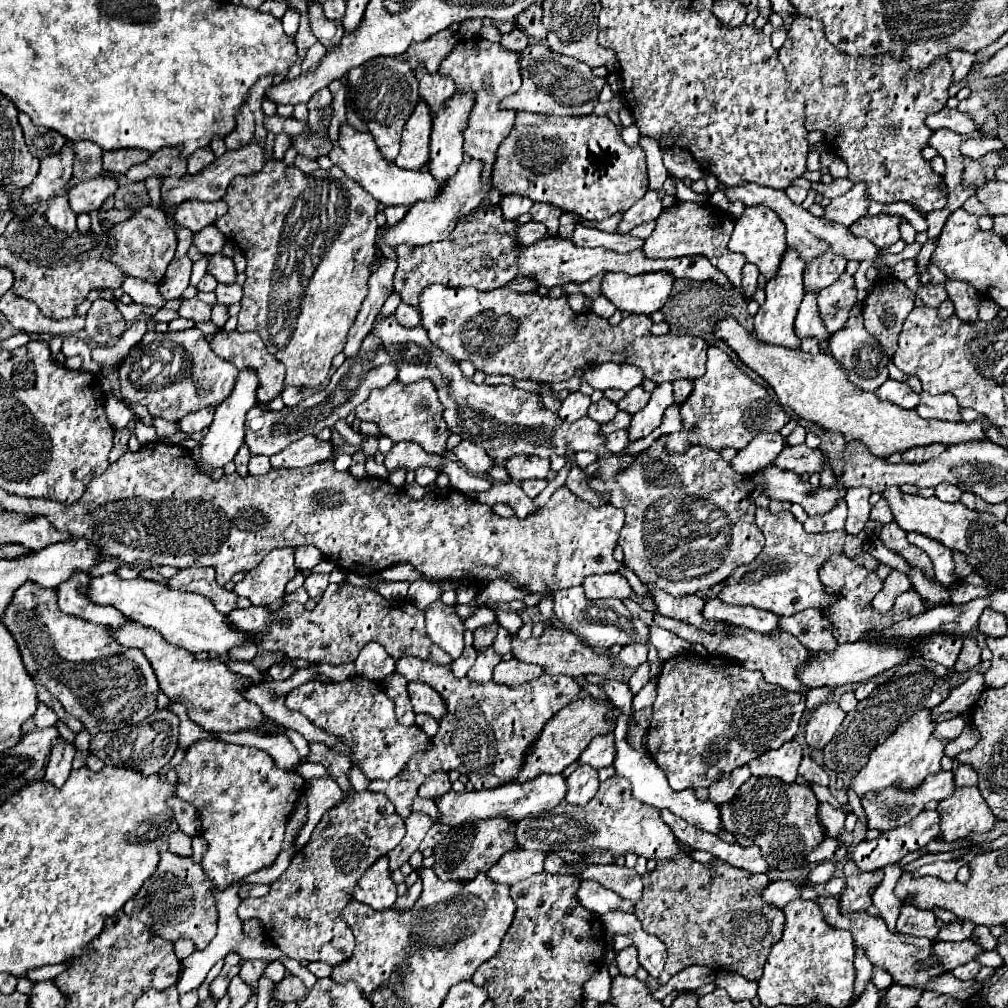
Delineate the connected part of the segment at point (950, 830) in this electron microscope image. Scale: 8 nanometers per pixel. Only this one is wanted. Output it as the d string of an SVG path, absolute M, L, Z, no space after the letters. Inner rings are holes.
M956 787L952 797L940 801L938 813L944 841L956 841L972 833L986 833L996 823L996 817L990 813L990 807L976 787Z

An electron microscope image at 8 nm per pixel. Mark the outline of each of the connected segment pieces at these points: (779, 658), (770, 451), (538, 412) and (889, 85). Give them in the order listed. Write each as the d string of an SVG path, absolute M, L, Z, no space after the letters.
M626 597L622 599L622 603L628 607L628 611L632 613L632 617L644 621L646 625L656 625L656 627L664 627L672 633L676 633L678 637L690 641L690 643L702 643L710 655L716 655L716 657L726 657L726 659L732 659L740 665L744 665L746 669L758 669L762 671L764 679L768 683L776 683L788 691L794 691L794 693L800 693L800 695L808 695L810 689L802 685L800 677L798 677L798 667L808 663L812 659L812 653L790 633L784 633L784 631L778 631L778 633L754 633L746 627L734 627L730 633L722 633L722 635L712 635L712 633L706 633L704 629L696 629L688 623L682 623L682 621L676 621L672 617L666 617L666 615L660 615L660 613L654 613L654 611L644 611L634 599Z
M760 433L750 441L750 445L730 461L734 471L740 475L752 475L762 471L766 465L774 463L774 457L784 449L784 439L780 433Z
M394 313L392 315L376 315L370 335L376 335L382 341L382 347L388 351L392 361L398 367L400 383L414 383L422 377L432 379L438 389L440 403L444 407L444 421L452 433L458 433L464 441L472 441L482 447L496 461L510 459L514 455L536 455L536 457L552 457L566 455L568 449L574 453L590 451L596 453L596 473L594 477L600 481L608 481L634 463L634 455L618 455L608 451L606 435L600 433L600 425L588 415L578 419L576 423L566 425L556 413L542 405L542 397L538 393L522 391L508 385L476 385L468 381L458 363L452 357L446 357L438 345L428 339L428 333L422 325L406 329L398 325Z
M794 17L788 37L778 51L778 59L784 65L786 81L790 83L792 91L804 99L806 129L826 133L826 145L836 149L838 157L848 165L848 179L854 183L866 181L872 201L884 205L896 201L914 203L922 215L946 205L946 187L940 175L936 175L930 169L930 163L920 155L920 151L928 145L928 137L932 135L924 119L926 115L940 111L948 99L946 89L950 87L952 67L946 57L934 61L922 71L910 71L906 65L902 65L902 61L894 61L894 57L846 55L824 37L820 21Z

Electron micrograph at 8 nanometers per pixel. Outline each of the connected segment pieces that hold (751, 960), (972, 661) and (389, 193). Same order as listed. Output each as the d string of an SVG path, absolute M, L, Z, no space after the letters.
M676 857L676 861L660 861L652 873L646 873L642 899L634 905L636 917L640 919L646 933L656 935L668 949L668 961L658 977L658 985L664 985L678 971L690 965L710 967L714 971L734 971L750 981L762 977L766 957L776 941L782 937L782 913L780 909L762 905L758 893L768 885L766 875L746 873L734 869L724 861L716 863L698 863L690 857Z
M966 637L966 639L964 639L964 647L962 647L962 651L960 651L960 655L958 655L958 661L956 661L956 665L954 665L954 671L966 671L966 669L978 665L980 659L982 659L982 657L980 657L978 641Z
M344 125L340 129L338 145L328 153L328 157L336 167L340 167L346 173L346 177L350 177L358 185L362 185L376 201L380 201L386 207L390 207L390 205L412 207L418 201L434 201L442 193L442 183L434 181L434 177L430 177L430 173L426 169L410 171L410 169L402 169L402 167L390 163L388 159L384 159L380 155L380 151L374 143L374 137L370 133L358 133L350 125Z

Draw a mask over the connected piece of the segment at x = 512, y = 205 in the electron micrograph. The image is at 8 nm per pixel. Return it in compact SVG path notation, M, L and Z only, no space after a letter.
M506 195L506 197L502 197L502 201L500 201L502 215L504 215L504 219L508 219L508 221L516 221L520 215L528 213L528 211L530 211L530 205L534 205L530 199L518 197L518 195Z

